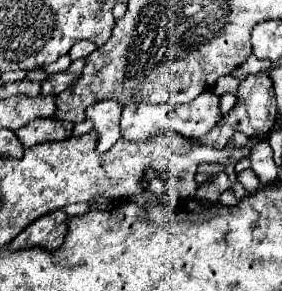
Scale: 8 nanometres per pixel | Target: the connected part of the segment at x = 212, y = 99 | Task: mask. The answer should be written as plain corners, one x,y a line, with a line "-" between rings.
212,90
202,92
194,102
188,104
130,104
124,106
122,118
120,118
120,130
124,140
146,140
156,134
174,130
182,134
184,138
200,138
206,132
212,130
212,126
220,120
220,108
218,108
218,96

